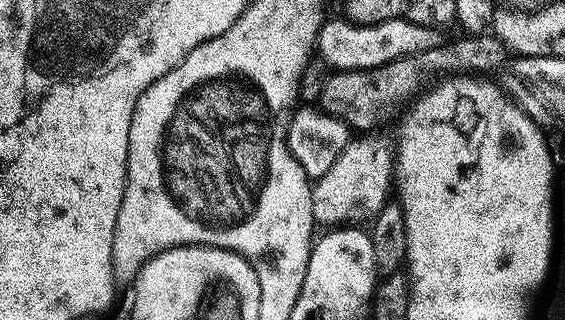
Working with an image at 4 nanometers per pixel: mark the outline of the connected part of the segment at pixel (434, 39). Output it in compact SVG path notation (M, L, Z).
M341 16L330 17L319 28L315 50L322 58L320 61L334 71L369 69L438 46L441 42L439 36L436 29L423 27L403 16L373 24L355 24Z

